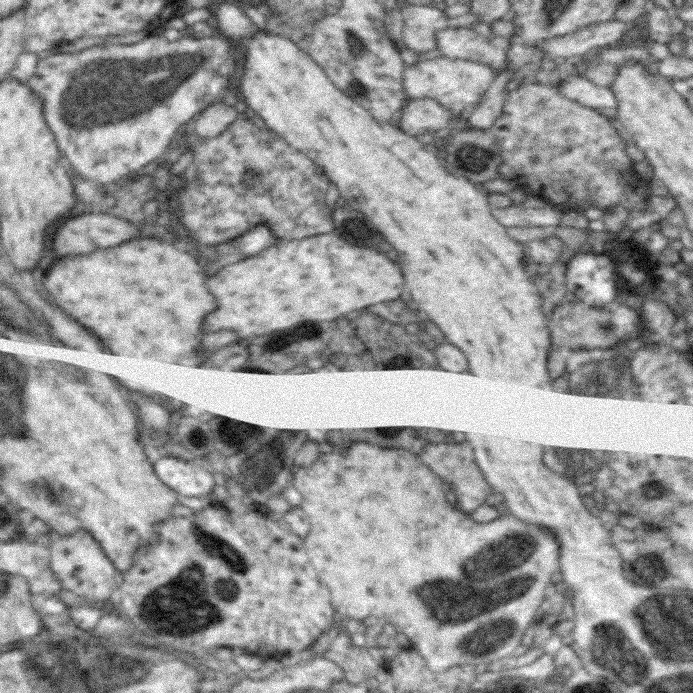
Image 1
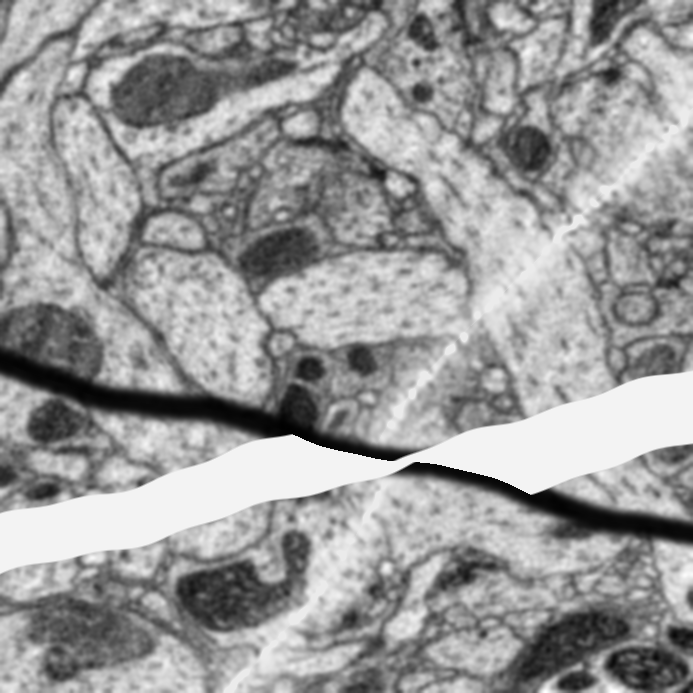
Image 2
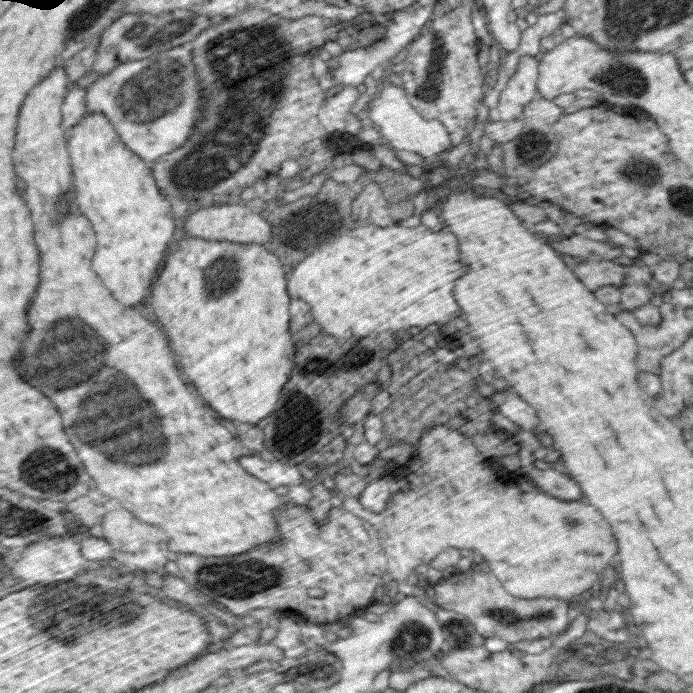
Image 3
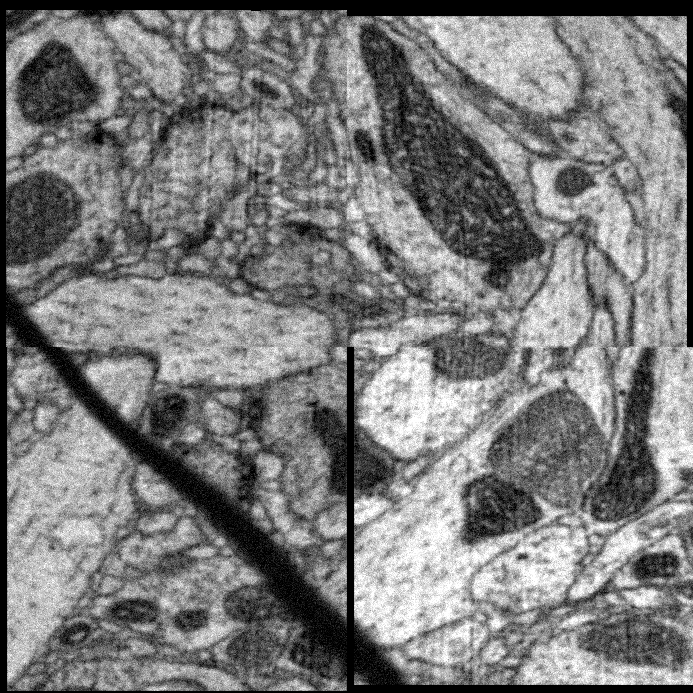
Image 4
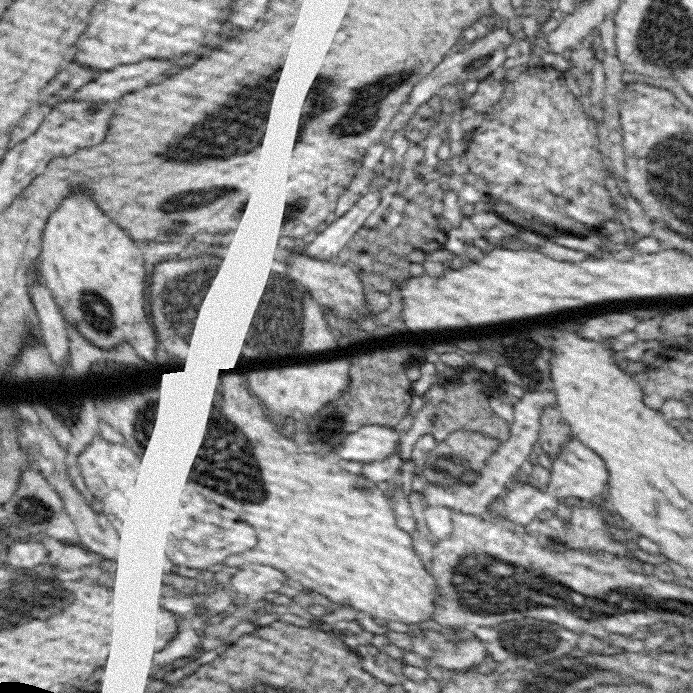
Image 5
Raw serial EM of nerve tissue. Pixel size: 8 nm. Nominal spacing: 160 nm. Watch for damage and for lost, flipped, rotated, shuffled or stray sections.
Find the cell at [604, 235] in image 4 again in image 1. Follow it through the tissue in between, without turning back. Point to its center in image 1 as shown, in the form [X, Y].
[116, 109]

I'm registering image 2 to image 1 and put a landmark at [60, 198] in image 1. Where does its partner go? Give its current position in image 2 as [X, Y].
[123, 185]

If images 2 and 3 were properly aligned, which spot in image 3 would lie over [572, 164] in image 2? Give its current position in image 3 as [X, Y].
[575, 174]

